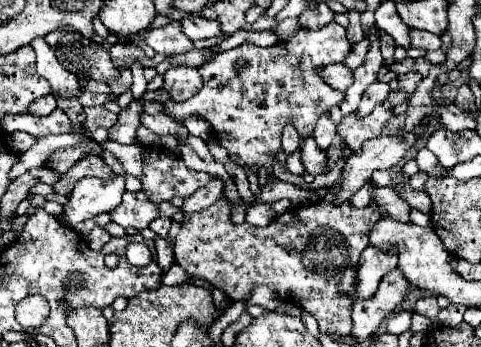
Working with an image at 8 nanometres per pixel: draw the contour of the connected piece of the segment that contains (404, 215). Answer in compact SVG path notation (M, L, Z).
M377 187L373 193L371 193L371 199L381 207L385 209L389 215L393 215L393 219L397 221L403 221L403 223L409 223L409 203L405 203L397 191L393 187Z

